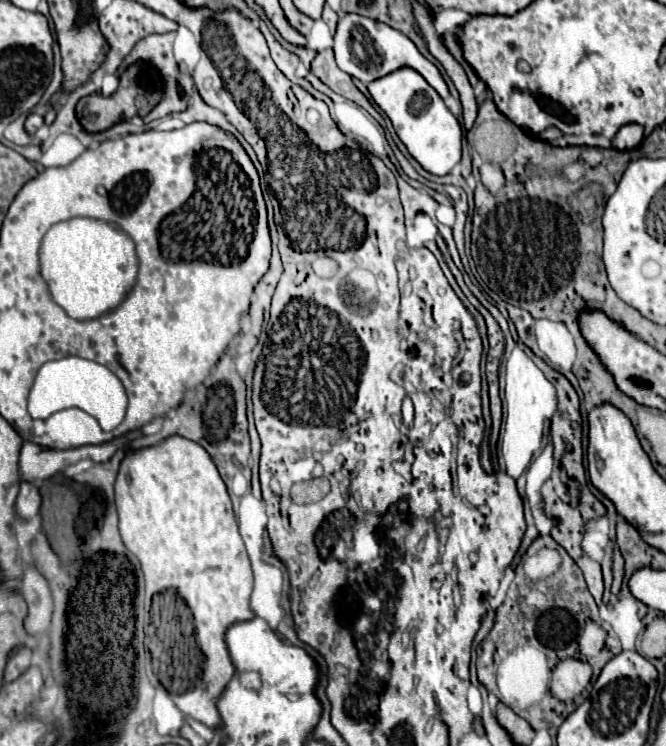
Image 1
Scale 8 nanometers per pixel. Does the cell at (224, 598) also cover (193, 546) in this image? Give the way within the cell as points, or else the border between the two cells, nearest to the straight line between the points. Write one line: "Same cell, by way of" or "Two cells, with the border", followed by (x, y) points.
Same cell, by way of (199, 577)

